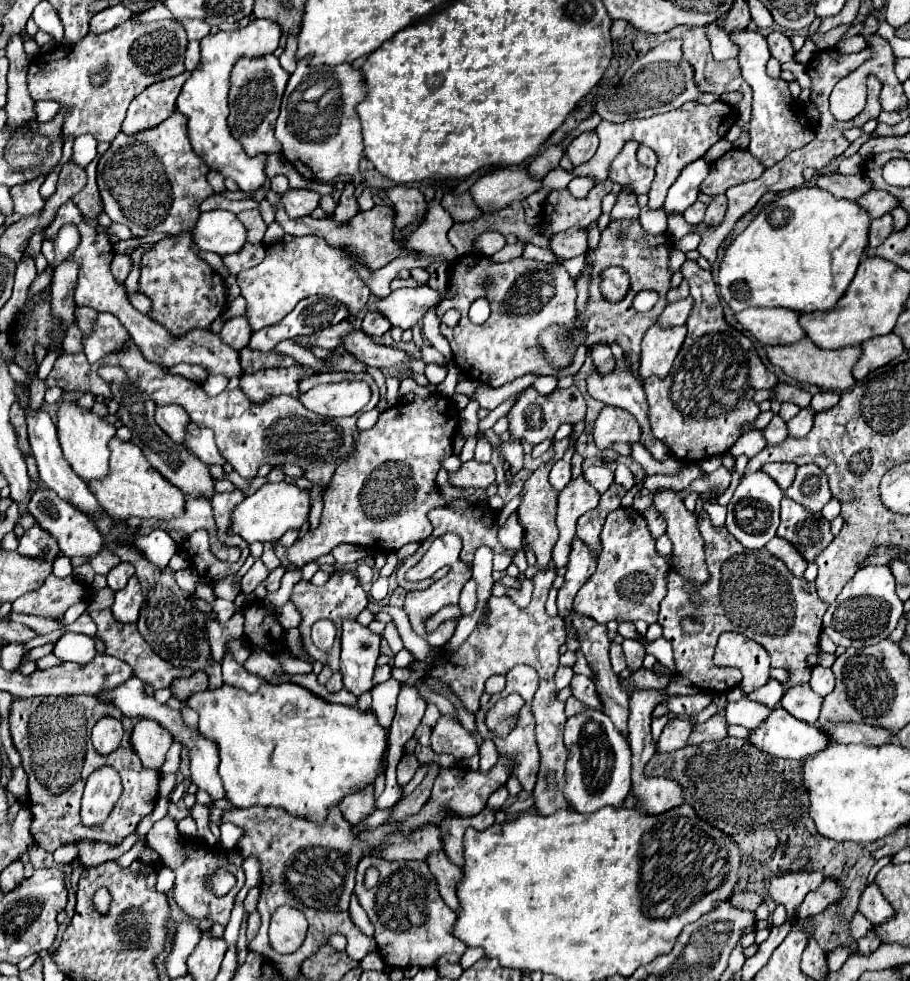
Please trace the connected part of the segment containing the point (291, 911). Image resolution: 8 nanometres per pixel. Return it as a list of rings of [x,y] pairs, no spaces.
[[[281,906],[271,918],[269,940],[277,952],[295,952],[305,940],[305,932],[305,916],[291,906]]]

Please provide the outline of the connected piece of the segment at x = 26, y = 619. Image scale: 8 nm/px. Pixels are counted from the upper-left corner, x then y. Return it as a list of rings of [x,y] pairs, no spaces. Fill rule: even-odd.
[[[11,612],[11,614],[9,614],[9,620],[29,626],[36,632],[37,636],[49,634],[61,627],[60,622],[57,620],[45,619],[33,615],[17,614],[17,612]]]

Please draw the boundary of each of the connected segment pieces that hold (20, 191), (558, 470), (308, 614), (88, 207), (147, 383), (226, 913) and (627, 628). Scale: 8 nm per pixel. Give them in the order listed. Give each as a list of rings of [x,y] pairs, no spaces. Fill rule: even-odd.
[[[39,174],[37,178],[23,182],[19,186],[11,188],[11,198],[13,198],[13,214],[7,216],[7,226],[11,226],[13,222],[31,216],[31,214],[39,214],[45,206],[45,200],[41,204],[41,194],[39,188],[45,182],[45,174]]]
[[[571,444],[565,452],[565,456],[553,466],[551,470],[551,484],[557,488],[557,490],[563,490],[569,482],[571,482],[571,456],[573,456],[573,450],[575,446]]]
[[[335,572],[335,574],[331,576],[331,580],[327,580],[323,586],[313,586],[311,582],[301,580],[301,582],[295,584],[295,588],[293,588],[293,592],[291,592],[291,600],[293,600],[293,604],[297,606],[297,610],[299,610],[301,616],[303,616],[303,622],[301,622],[301,626],[299,626],[299,632],[301,632],[305,650],[309,652],[309,656],[311,656],[313,660],[319,660],[321,664],[325,664],[325,666],[329,666],[333,672],[337,672],[337,670],[339,670],[339,638],[335,640],[335,644],[333,644],[333,648],[331,648],[329,652],[323,652],[323,650],[319,650],[319,648],[311,642],[311,626],[313,626],[317,620],[325,620],[325,618],[327,618],[327,620],[331,620],[331,622],[335,624],[335,628],[337,628],[337,632],[339,632],[343,618],[357,618],[359,612],[361,612],[361,610],[367,606],[367,602],[369,602],[369,598],[367,598],[365,590],[361,588],[359,580],[357,580],[351,572]]]
[[[98,154],[93,162],[85,168],[87,170],[87,184],[85,188],[75,194],[71,200],[77,204],[77,208],[81,210],[83,218],[89,218],[89,220],[97,220],[97,216],[103,212],[103,204],[101,204],[101,196],[99,194],[97,180],[97,165],[101,155]]]
[[[133,340],[103,356],[99,364],[123,366],[127,374],[135,380],[135,384],[151,394],[155,404],[159,406],[177,404],[185,408],[185,412],[193,422],[209,426],[215,432],[215,440],[221,456],[227,460],[227,464],[233,466],[233,470],[241,478],[255,478],[257,470],[263,464],[271,464],[271,466],[299,464],[305,470],[305,478],[309,478],[313,484],[321,482],[325,490],[335,468],[355,448],[355,440],[359,434],[355,426],[357,416],[351,418],[317,416],[311,410],[307,410],[297,398],[289,398],[289,396],[273,396],[267,402],[255,404],[249,400],[247,394],[241,392],[241,388],[235,390],[227,388],[219,396],[211,398],[201,388],[201,384],[177,374],[169,374],[165,366],[145,360],[145,356],[141,354],[139,346]]]
[[[165,816],[163,820],[159,820],[159,822],[153,824],[153,828],[147,834],[147,844],[153,850],[159,850],[159,856],[161,856],[163,866],[169,866],[175,872],[173,898],[179,904],[179,908],[187,916],[191,916],[195,920],[211,920],[211,922],[219,922],[219,924],[225,926],[229,922],[229,916],[231,916],[231,910],[233,910],[237,892],[243,888],[245,883],[243,870],[239,866],[231,864],[227,860],[227,856],[223,856],[219,850],[209,848],[201,840],[187,840],[187,838],[183,838],[179,834],[179,830],[177,830],[177,822],[173,818],[169,818],[169,816]],[[217,868],[227,868],[229,872],[233,872],[237,876],[237,882],[233,886],[233,890],[227,896],[223,896],[223,898],[215,898],[215,895],[205,882],[205,874],[211,874]]]
[[[621,622],[621,624],[619,624],[619,630],[617,630],[617,632],[619,632],[623,638],[635,638],[635,640],[639,640],[639,638],[641,638],[645,644],[649,644],[649,640],[647,640],[645,636],[641,636],[641,634],[635,630],[633,622]]]

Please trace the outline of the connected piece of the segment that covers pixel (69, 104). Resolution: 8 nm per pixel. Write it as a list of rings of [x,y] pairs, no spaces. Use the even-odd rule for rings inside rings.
[[[129,20],[103,34],[91,32],[75,46],[57,46],[51,52],[39,54],[27,74],[29,94],[33,100],[57,100],[67,110],[61,128],[65,138],[91,134],[95,140],[111,142],[121,130],[129,102],[141,90],[153,82],[185,72],[185,48],[185,28],[177,20],[157,20],[149,24]],[[101,70],[109,72],[109,80],[95,88],[89,84],[89,76]]]

